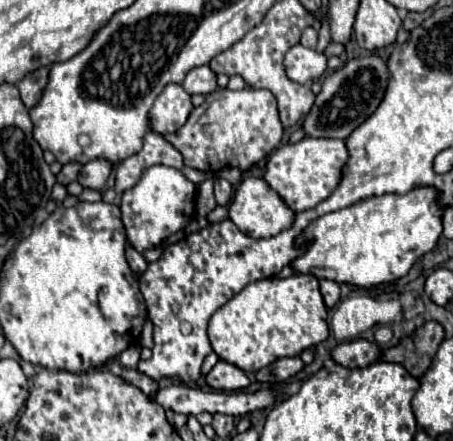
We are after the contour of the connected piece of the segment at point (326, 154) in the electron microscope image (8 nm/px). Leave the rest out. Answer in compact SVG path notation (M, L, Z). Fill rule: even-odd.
M305 138L297 144L279 146L267 160L265 182L275 190L293 212L303 212L325 200L341 180L347 162L347 148L337 138Z

